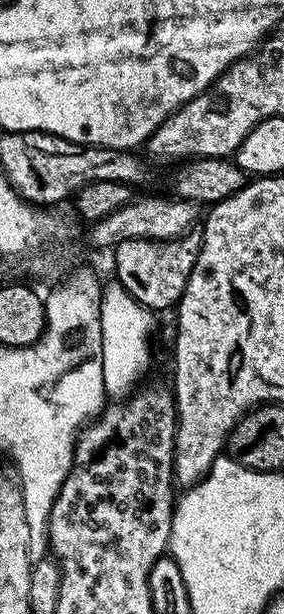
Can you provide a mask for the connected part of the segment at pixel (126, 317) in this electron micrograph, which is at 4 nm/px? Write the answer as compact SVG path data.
M117 281L100 291L100 333L104 349L104 389L111 400L125 398L150 367L150 334L154 331L155 312L140 306Z

